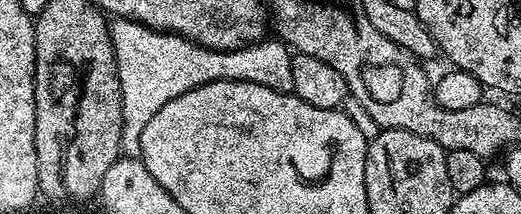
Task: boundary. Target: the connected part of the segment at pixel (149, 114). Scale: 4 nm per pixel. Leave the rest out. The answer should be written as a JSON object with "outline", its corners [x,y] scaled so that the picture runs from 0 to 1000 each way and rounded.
{"outline":[[[221,84],[211,126],[236,491],[228,692],[242,734],[269,734],[267,640],[278,579],[286,579],[286,561],[294,561],[294,542],[301,542],[301,523],[309,523],[309,505],[324,486],[324,467],[386,393],[417,374],[455,374],[501,393],[526,421],[553,416],[555,308],[547,271],[543,290],[547,215],[541,192],[507,187],[453,234],[403,234],[382,196],[365,196],[345,159],[296,140],[246,84]]]}

